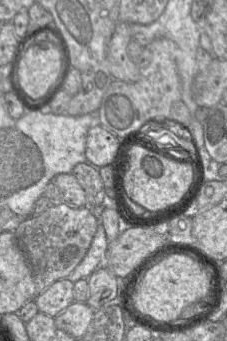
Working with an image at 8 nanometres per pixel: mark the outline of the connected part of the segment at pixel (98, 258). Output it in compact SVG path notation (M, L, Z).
M105 206L90 207L97 219L97 230L85 257L74 271L67 277L73 283L80 279L87 279L95 270L104 264L109 241L102 222L102 212Z

